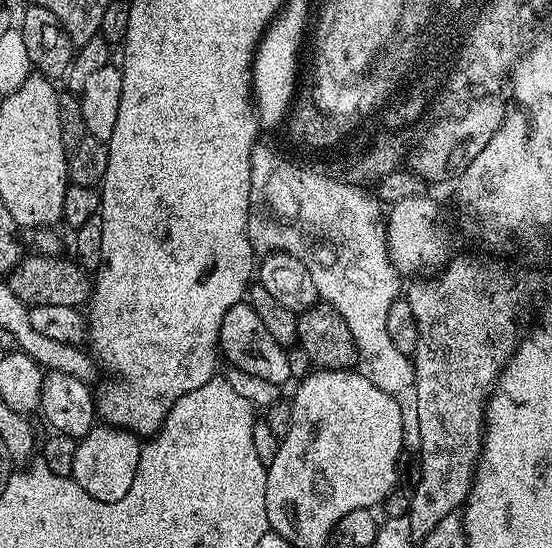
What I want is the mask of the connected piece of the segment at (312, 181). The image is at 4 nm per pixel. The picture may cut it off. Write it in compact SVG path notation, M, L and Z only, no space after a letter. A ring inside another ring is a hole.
M257 142L252 148L250 156L250 206L248 207L248 237L252 243L253 249L260 254L276 254L281 250L280 236L284 236L284 248L288 254L296 254L292 252L304 252L298 256L299 263L308 267L307 271L314 278L314 286L318 286L318 294L323 303L334 306L334 310L338 310L338 314L342 314L342 318L346 318L346 322L350 326L350 334L354 334L354 342L360 351L363 371L369 380L374 382L374 386L378 386L378 390L386 390L386 394L390 394L390 398L394 398L394 402L398 402L398 410L402 410L402 438L404 439L404 447L408 450L419 449L420 435L422 434L422 426L418 424L418 390L416 389L416 366L406 353L398 350L394 346L394 341L390 338L387 329L387 319L391 317L391 306L402 296L402 286L400 290L400 273L394 266L394 262L388 253L388 226L386 223L386 212L382 207L379 199L368 200L368 196L364 196L364 192L359 192L357 188L344 188L343 182L334 182L332 180L320 180L320 175L312 172L300 172L300 168L295 168L292 164L284 164L284 160L279 160L277 156L272 156L272 146L264 142Z

